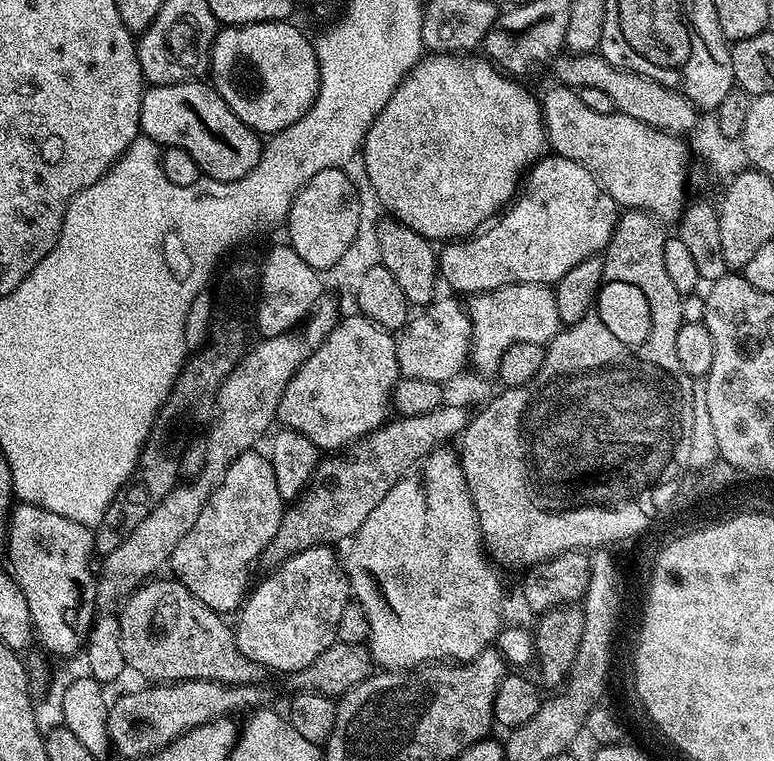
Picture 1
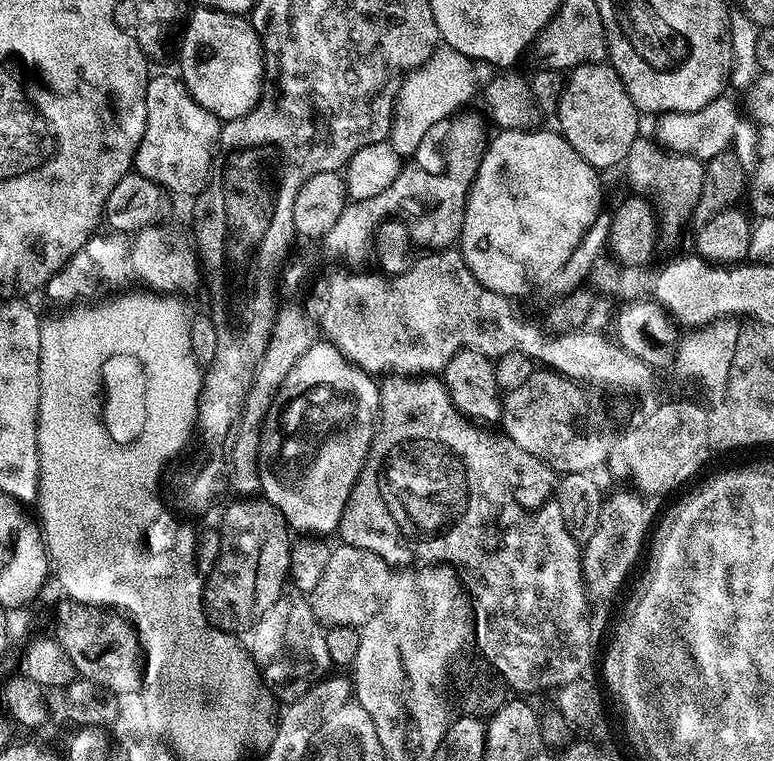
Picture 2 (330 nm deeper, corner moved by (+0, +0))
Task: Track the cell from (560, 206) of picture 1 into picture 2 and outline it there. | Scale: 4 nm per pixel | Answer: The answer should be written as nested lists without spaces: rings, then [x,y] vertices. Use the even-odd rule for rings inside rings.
[[[497,131],[484,149],[484,157],[464,207],[458,241],[460,257],[466,262],[470,274],[474,274],[486,290],[494,290],[509,298],[524,296],[531,288],[536,290],[544,285],[556,270],[565,265],[591,224],[602,214],[597,169],[591,168],[559,131],[540,131]]]

